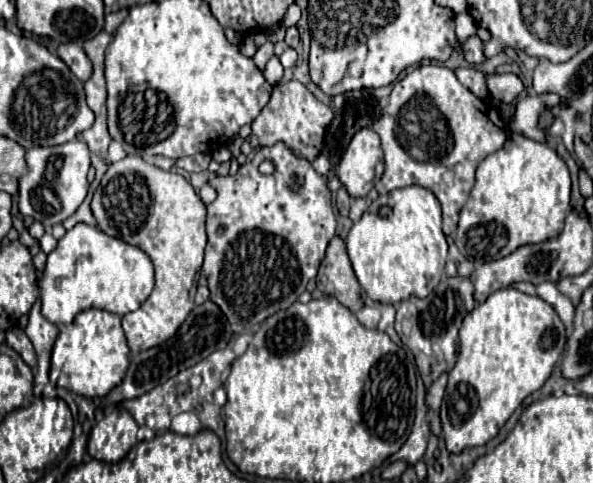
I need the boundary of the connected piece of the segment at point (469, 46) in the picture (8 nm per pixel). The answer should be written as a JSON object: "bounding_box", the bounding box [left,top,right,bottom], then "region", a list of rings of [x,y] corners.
{"bounding_box":[463,35,485,65],"region":[[[471,35],[465,43],[463,43],[463,55],[465,55],[465,61],[475,65],[475,63],[483,63],[485,61],[485,55],[483,55],[483,43],[477,35]]]}

